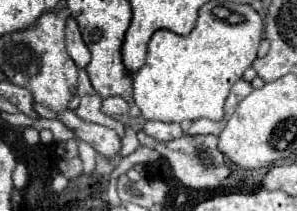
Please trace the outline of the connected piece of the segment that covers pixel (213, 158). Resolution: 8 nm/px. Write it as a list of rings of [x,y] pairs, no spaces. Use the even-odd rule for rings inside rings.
[[[137,132],[137,138],[141,142],[141,146],[153,148],[157,150],[161,156],[165,156],[173,168],[175,178],[193,190],[205,190],[205,188],[219,188],[223,184],[223,180],[227,180],[231,176],[231,166],[227,162],[227,158],[223,156],[223,152],[219,152],[217,148],[217,136],[181,136],[177,140],[171,142],[159,142],[159,140],[151,140],[151,136],[147,136],[145,132]]]

